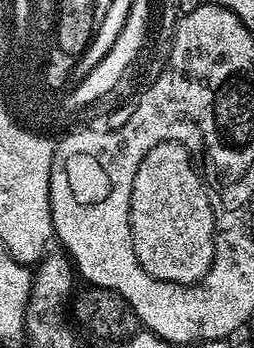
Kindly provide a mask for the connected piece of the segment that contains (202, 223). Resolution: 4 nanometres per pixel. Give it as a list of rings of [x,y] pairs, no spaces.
[[[162,141],[142,157],[142,165],[138,165],[138,173],[134,177],[134,189],[130,197],[130,225],[134,253],[138,253],[138,261],[150,277],[161,279],[167,283],[198,283],[210,269],[214,261],[216,248],[215,213],[213,200],[208,200],[208,191],[200,180],[198,172],[192,168],[193,156],[182,143]]]

